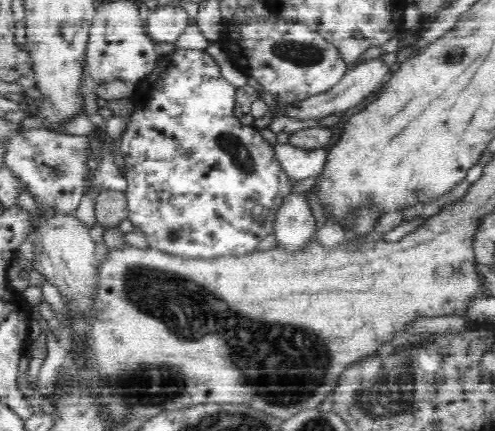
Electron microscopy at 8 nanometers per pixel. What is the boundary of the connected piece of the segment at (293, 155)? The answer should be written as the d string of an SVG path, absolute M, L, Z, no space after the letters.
M285 143L275 144L274 150L283 171L292 182L318 176L327 163L328 152L324 148L307 151Z

